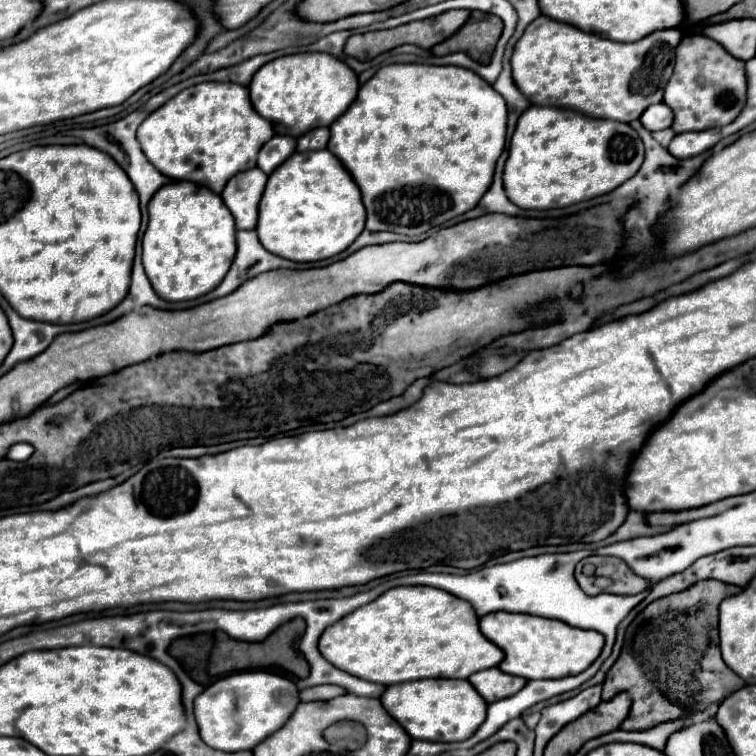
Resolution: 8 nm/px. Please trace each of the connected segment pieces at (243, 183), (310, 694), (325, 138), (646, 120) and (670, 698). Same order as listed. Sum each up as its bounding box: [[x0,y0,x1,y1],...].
[[221,168,267,230],[299,684,345,702],[297,128,329,152],[641,102,673,132],[603,580,745,730]]

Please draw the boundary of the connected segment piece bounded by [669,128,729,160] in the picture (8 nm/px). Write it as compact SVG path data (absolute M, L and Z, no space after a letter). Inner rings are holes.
M713 128L713 130L705 130L705 132L689 132L689 134L677 134L671 144L669 144L669 152L681 160L685 158L693 158L703 154L705 150L713 148L719 140L723 140L725 136L729 136L729 132L725 132L723 128Z

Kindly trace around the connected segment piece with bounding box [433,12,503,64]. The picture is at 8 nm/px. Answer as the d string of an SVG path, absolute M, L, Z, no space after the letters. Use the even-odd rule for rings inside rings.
M473 12L471 18L459 28L451 38L433 46L437 56L445 56L451 52L465 52L473 60L481 64L489 64L495 44L503 32L503 22L497 16Z

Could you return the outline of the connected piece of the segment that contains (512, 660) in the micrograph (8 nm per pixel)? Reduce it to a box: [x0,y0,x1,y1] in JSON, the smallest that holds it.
[479,612,603,680]

